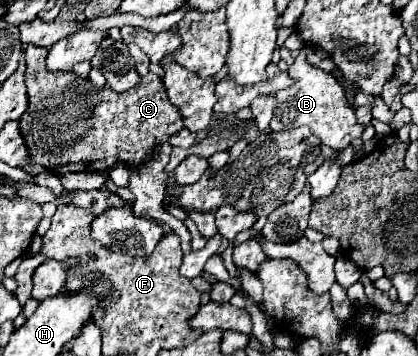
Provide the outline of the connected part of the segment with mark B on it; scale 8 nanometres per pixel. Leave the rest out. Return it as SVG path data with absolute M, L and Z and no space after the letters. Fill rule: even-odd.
M301 48L299 56L295 58L293 66L289 68L289 74L297 80L293 86L277 92L277 106L275 114L271 118L271 130L291 130L297 126L309 126L311 132L329 148L333 150L345 150L351 140L361 138L365 126L361 126L355 118L355 110L349 106L343 88L333 78L333 74L327 74L307 62L305 50Z

